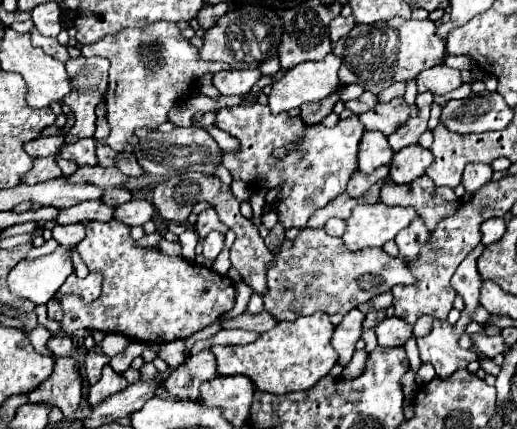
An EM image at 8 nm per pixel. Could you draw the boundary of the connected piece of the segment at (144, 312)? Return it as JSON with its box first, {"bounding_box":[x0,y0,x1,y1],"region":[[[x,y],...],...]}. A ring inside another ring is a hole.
{"bounding_box":[60,219,236,345],"region":[[[116,219],[106,223],[90,221],[86,225],[86,237],[76,245],[76,251],[90,271],[104,273],[104,285],[102,295],[88,305],[74,295],[60,299],[64,309],[60,335],[70,335],[76,329],[90,329],[120,333],[132,341],[150,345],[164,345],[176,339],[186,339],[212,325],[236,303],[236,283],[226,275],[218,275],[216,271],[184,257],[136,247],[130,237],[130,227],[120,225]]]}

